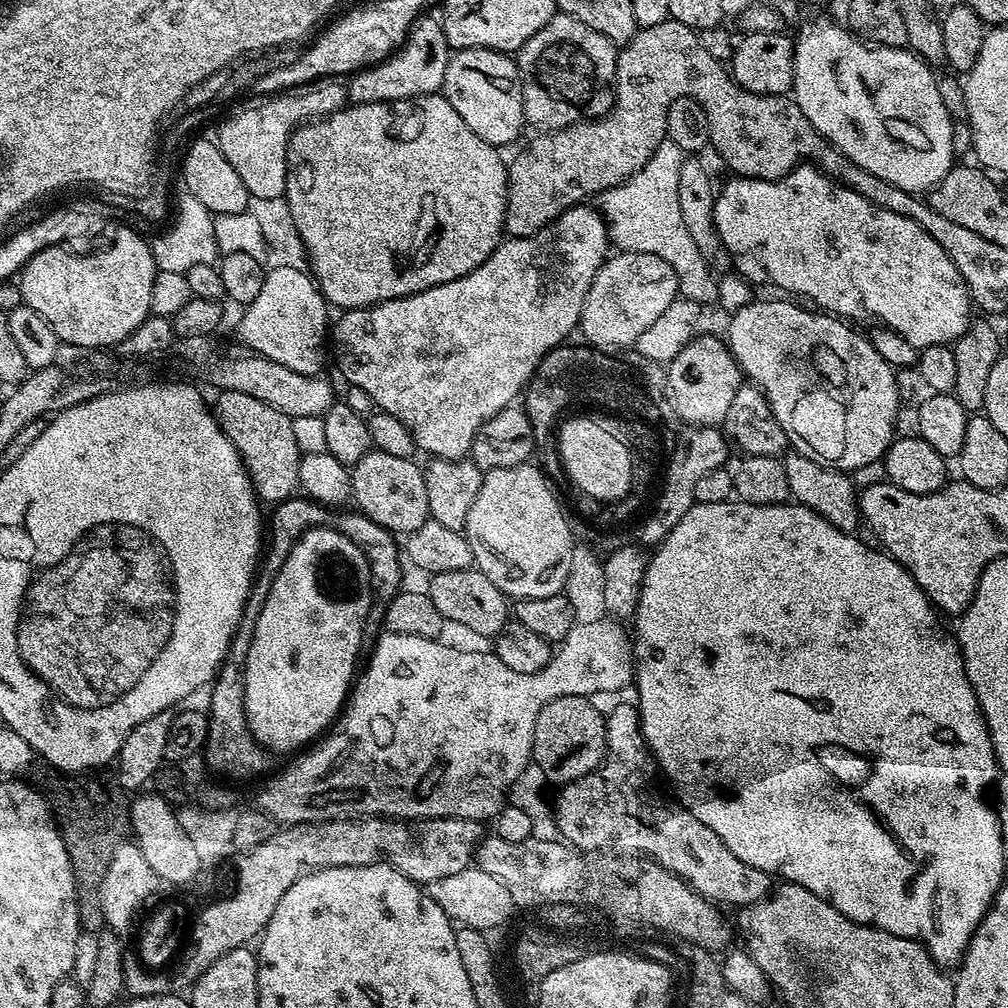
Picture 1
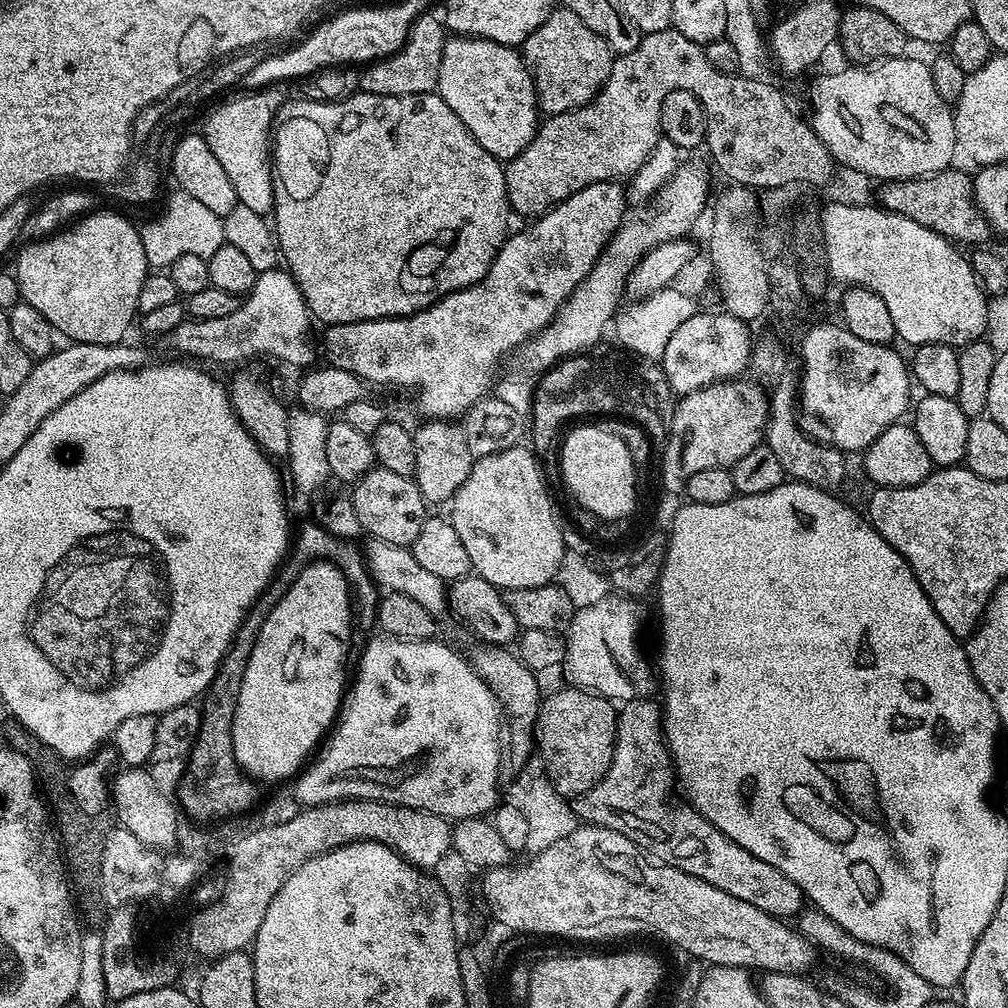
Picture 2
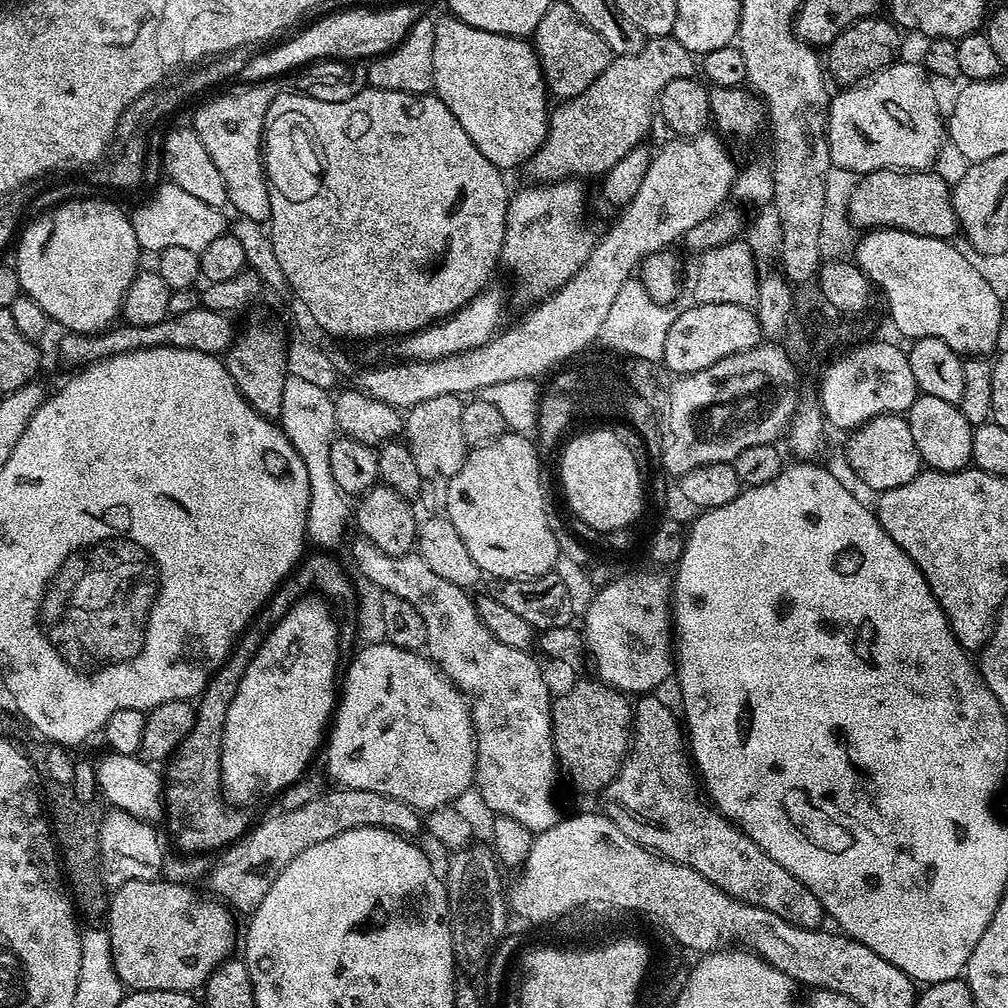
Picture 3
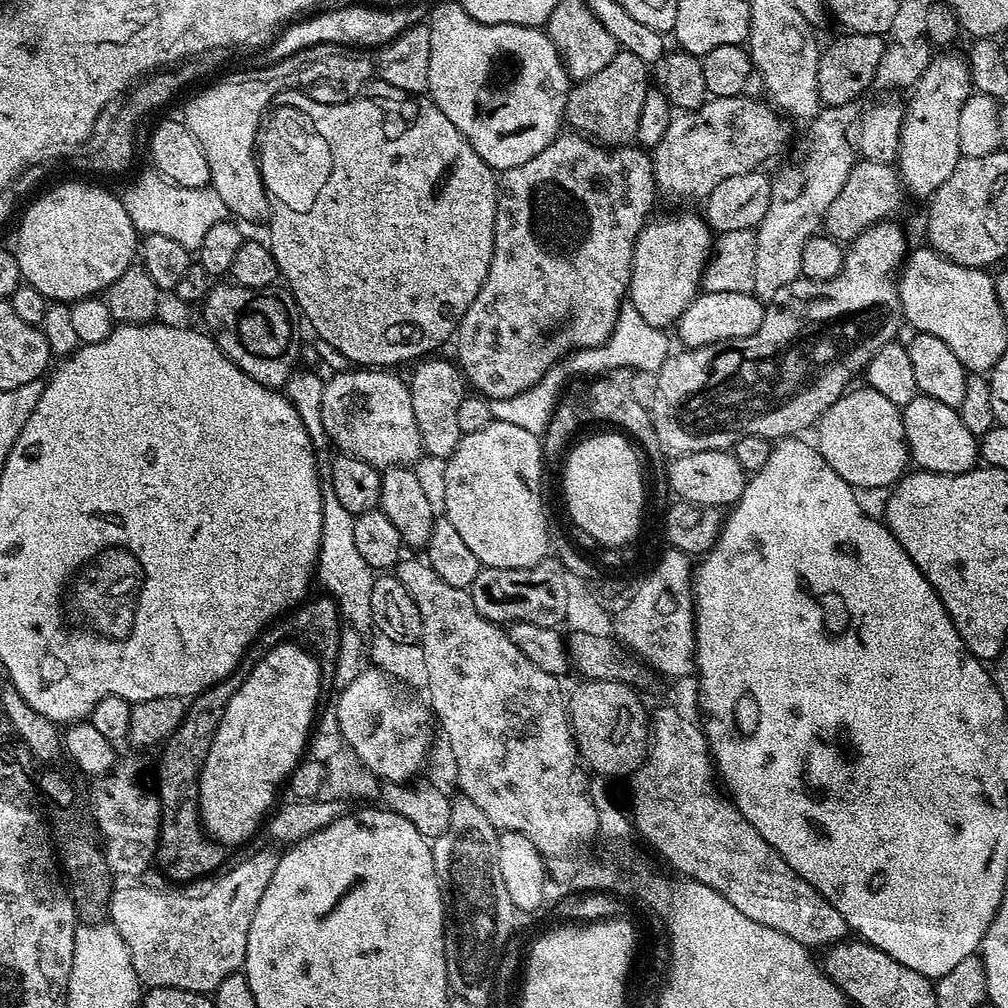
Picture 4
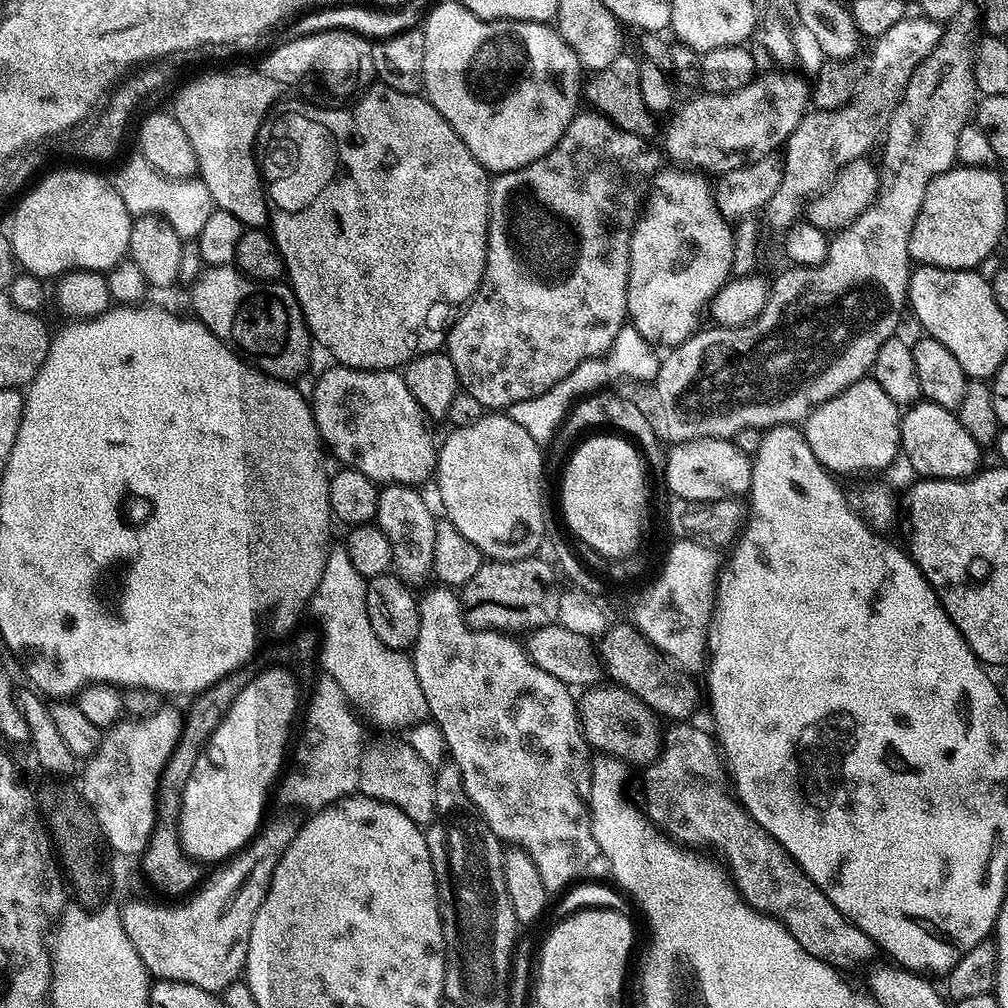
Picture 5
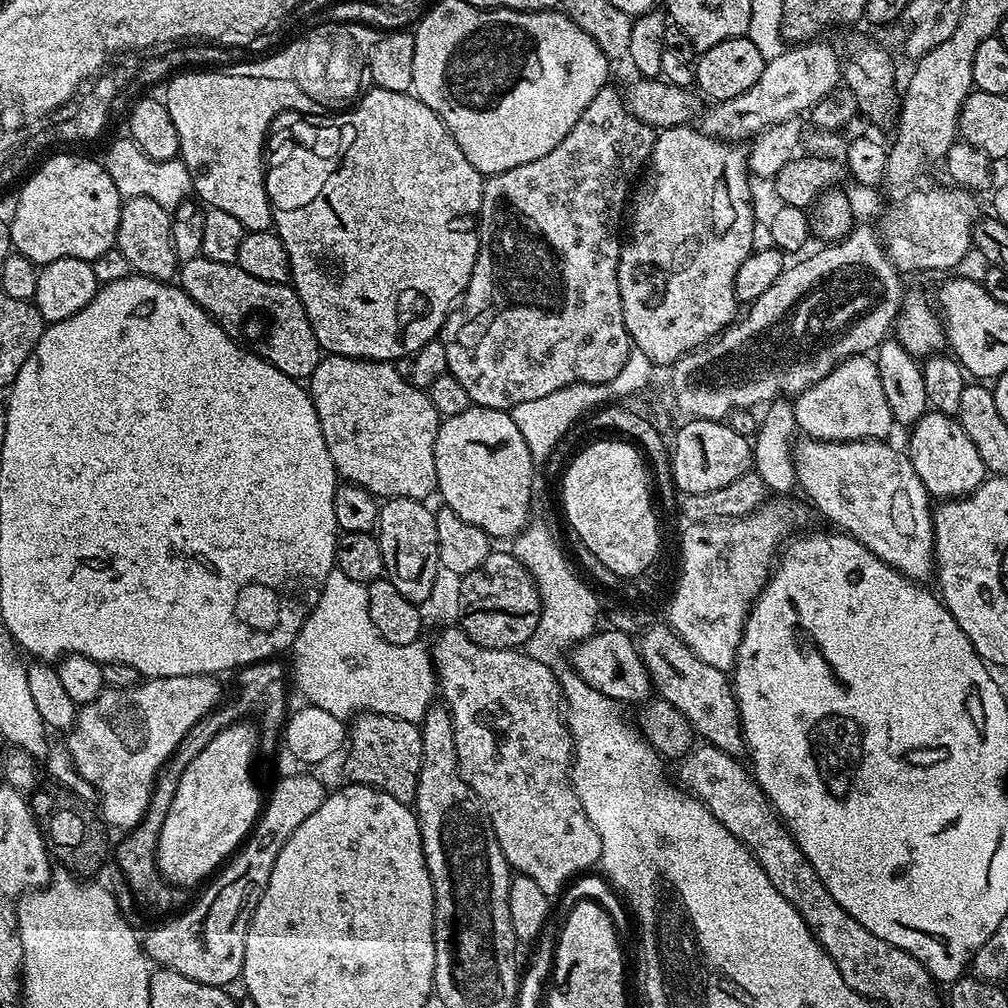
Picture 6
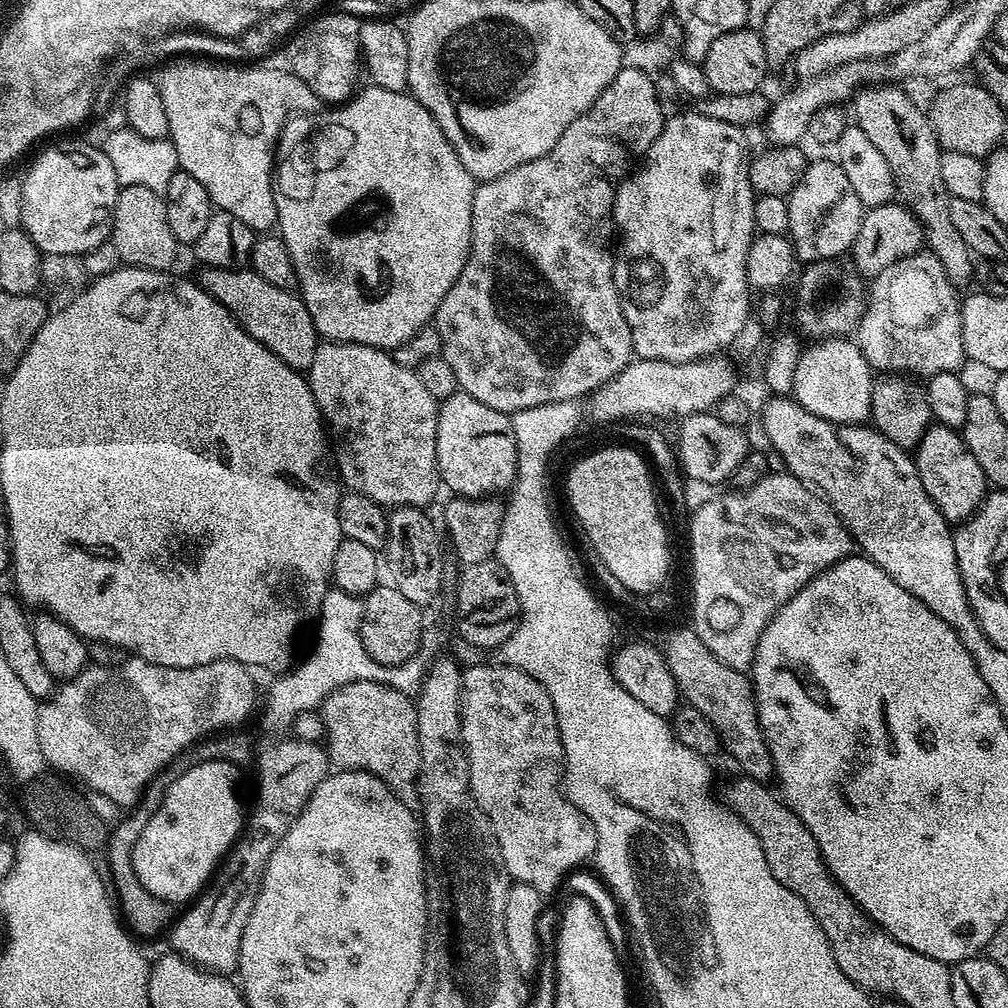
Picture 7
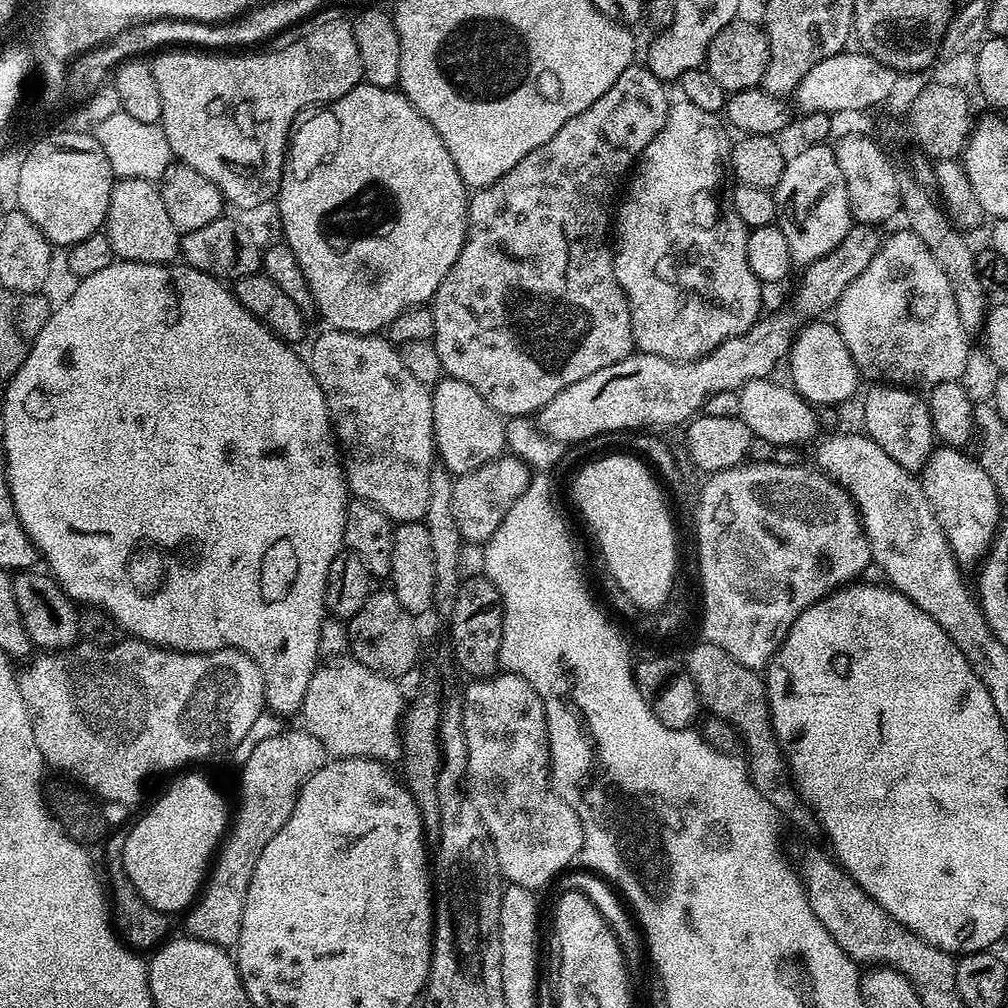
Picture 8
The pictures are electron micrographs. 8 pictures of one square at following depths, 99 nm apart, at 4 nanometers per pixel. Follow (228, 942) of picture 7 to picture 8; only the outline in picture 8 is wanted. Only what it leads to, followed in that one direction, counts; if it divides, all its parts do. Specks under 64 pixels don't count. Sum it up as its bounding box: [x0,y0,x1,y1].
[187,730,326,950]

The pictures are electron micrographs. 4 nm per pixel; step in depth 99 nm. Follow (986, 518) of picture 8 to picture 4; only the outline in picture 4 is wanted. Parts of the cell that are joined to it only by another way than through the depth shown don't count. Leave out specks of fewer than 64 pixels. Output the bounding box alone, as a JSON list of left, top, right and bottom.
[902,394,978,476]

